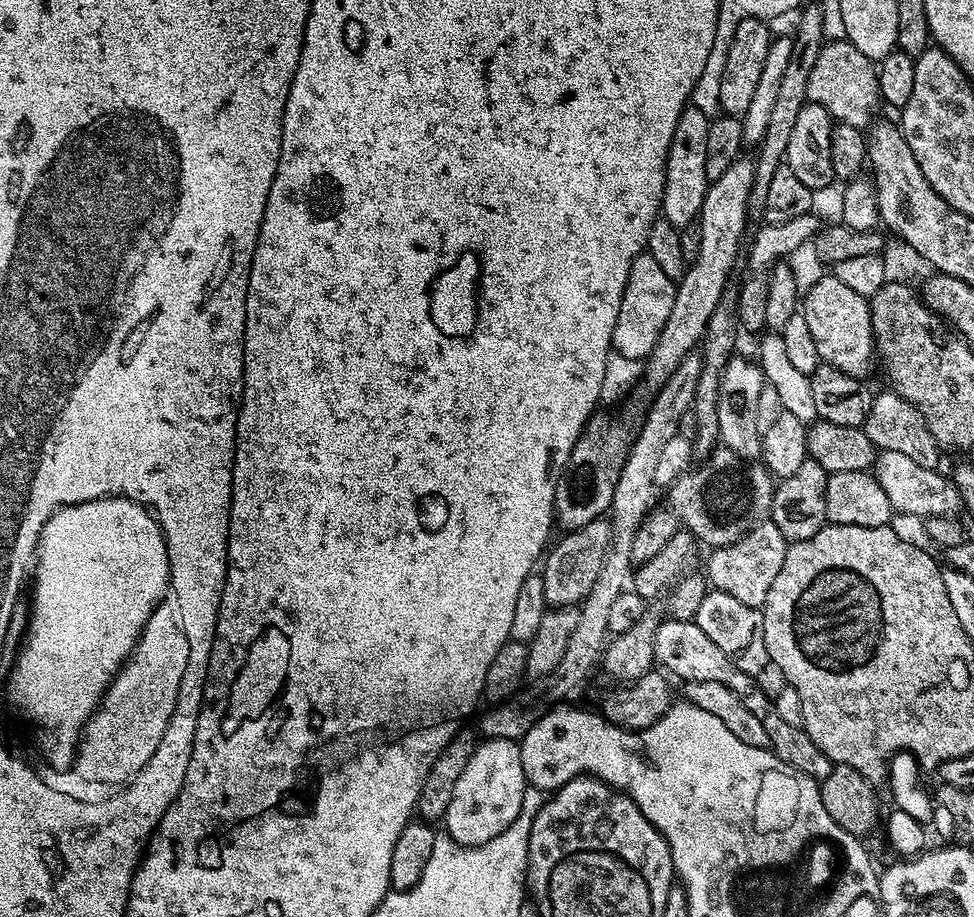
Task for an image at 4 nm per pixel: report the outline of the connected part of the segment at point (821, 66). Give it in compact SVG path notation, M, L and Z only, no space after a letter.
M848 39L829 40L818 54L818 60L810 72L806 84L807 99L825 108L833 121L861 130L867 129L873 123L872 115L876 107L882 104L877 71L874 61L856 50Z

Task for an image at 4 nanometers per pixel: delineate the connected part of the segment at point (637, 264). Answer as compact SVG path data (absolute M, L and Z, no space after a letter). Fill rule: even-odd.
M646 250L641 252L638 258L634 258L626 290L618 306L618 322L614 322L612 347L615 355L643 361L652 353L662 334L662 326L666 326L666 318L670 318L670 310L676 297L676 285L677 281L666 278L658 262L654 262L654 258L650 258Z

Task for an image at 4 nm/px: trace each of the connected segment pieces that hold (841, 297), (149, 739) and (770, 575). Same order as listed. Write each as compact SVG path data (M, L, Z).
M825 274L813 279L808 293L802 296L802 311L808 323L810 334L814 338L814 346L818 346L821 361L838 370L842 374L867 377L867 372L874 368L876 356L876 339L872 333L870 322L869 297L857 294L838 282L835 274Z
M166 598L152 611L131 655L113 676L100 705L82 729L72 763L80 779L120 786L132 780L153 757L169 725L188 658L182 610L175 599Z
M769 518L738 538L738 542L711 549L706 556L706 579L715 591L731 594L733 598L738 598L738 602L746 602L746 606L763 609L770 585L774 583L778 570L782 570L782 562L786 562L789 543L782 530L778 530L778 526L774 526Z

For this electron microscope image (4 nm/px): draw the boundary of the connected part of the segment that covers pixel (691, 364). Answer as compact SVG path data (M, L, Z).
M693 350L691 352L688 352L684 358L682 358L682 362L678 362L678 366L674 370L674 374L670 374L670 378L666 378L666 382L664 383L663 386L661 386L658 389L655 389L654 395L656 396L652 400L652 405L649 406L648 408L648 413L645 414L644 416L644 421L641 422L640 424L640 433L637 434L637 436L634 436L634 439L631 441L628 454L624 458L624 465L620 468L620 474L618 476L618 482L614 486L614 498L612 499L612 507L610 509L610 523L612 526L612 545L608 548L608 557L604 559L604 565L602 566L602 574L598 574L597 580L594 581L594 587L590 589L590 594L588 597L584 599L583 604L579 605L579 610L580 610L580 617L578 618L578 627L577 629L574 630L574 634L572 637L570 637L570 646L566 646L566 654L562 654L562 662L558 662L558 666L554 666L554 670L550 670L550 674L546 674L546 678L542 678L541 680L535 681L531 686L525 687L523 690L519 691L516 693L515 696L512 697L510 700L504 701L503 704L497 704L495 706L489 707L487 710L489 711L488 713L485 714L484 717L481 718L480 720L480 728L479 731L483 733L487 739L490 740L514 740L514 741L521 741L524 739L524 735L527 734L530 729L533 728L535 724L537 724L540 719L543 718L543 716L546 715L547 712L552 711L553 708L563 705L565 703L564 700L567 698L568 695L571 694L572 691L575 690L576 687L579 686L580 683L583 682L584 679L587 678L588 675L591 674L592 672L592 667L595 666L597 667L598 661L601 659L602 653L606 647L606 637L609 635L608 631L608 626L607 626L607 618L609 617L609 611L611 609L611 606L617 600L618 595L620 592L625 591L629 587L630 581L634 575L634 565L632 562L632 559L630 558L630 550L634 546L634 534L638 530L638 526L643 522L645 516L648 515L648 513L653 509L654 504L652 502L655 500L656 495L658 495L658 489L656 487L656 483L654 482L654 474L656 472L656 469L658 467L658 457L661 456L663 448L667 446L667 444L670 442L670 438L674 438L677 436L677 432L679 430L679 422L682 419L682 414L686 413L687 411L690 411L694 408L694 394L698 390L698 378L702 374L702 366L704 365L704 361L702 359L701 353L699 351Z

